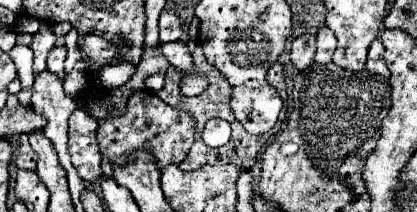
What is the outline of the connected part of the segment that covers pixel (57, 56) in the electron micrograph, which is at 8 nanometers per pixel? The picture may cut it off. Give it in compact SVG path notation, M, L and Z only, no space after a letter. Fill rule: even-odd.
M54 47L48 55L48 69L64 77L64 59L66 59L66 47Z

